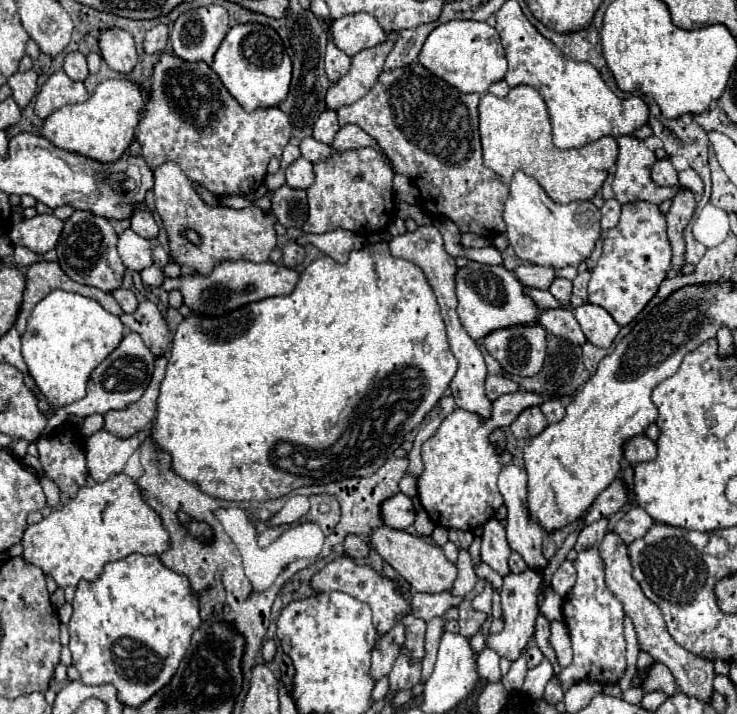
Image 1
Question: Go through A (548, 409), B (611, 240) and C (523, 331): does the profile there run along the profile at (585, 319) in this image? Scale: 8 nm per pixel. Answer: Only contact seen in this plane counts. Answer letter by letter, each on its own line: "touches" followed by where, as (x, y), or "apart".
A: apart
B: touches (607, 311)
C: apart

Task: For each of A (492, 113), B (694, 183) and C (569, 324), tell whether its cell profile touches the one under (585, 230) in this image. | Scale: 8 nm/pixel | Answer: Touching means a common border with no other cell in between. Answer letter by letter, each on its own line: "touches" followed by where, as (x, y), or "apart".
A: touches (544, 189)
B: apart
C: apart

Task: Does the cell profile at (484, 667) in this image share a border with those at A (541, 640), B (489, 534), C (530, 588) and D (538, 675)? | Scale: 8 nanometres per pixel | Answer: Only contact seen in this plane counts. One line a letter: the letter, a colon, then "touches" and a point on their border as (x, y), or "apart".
A: apart
B: apart
C: touches (492, 648)
D: apart

